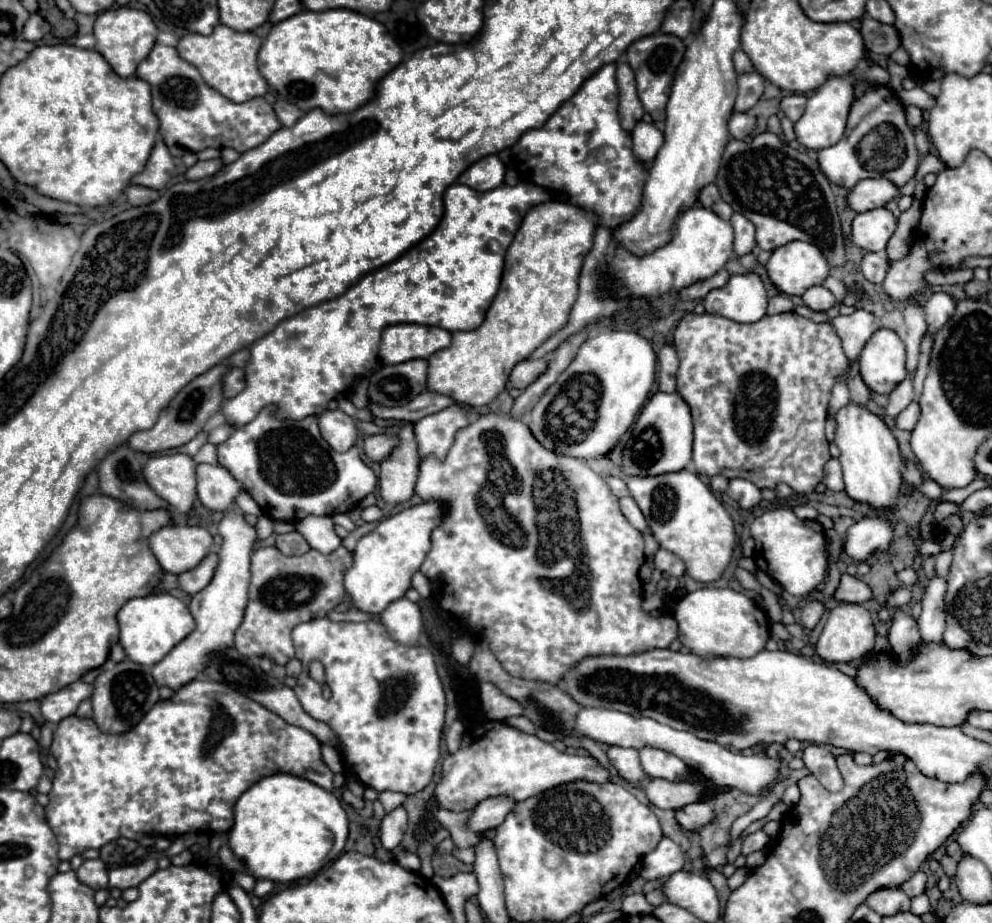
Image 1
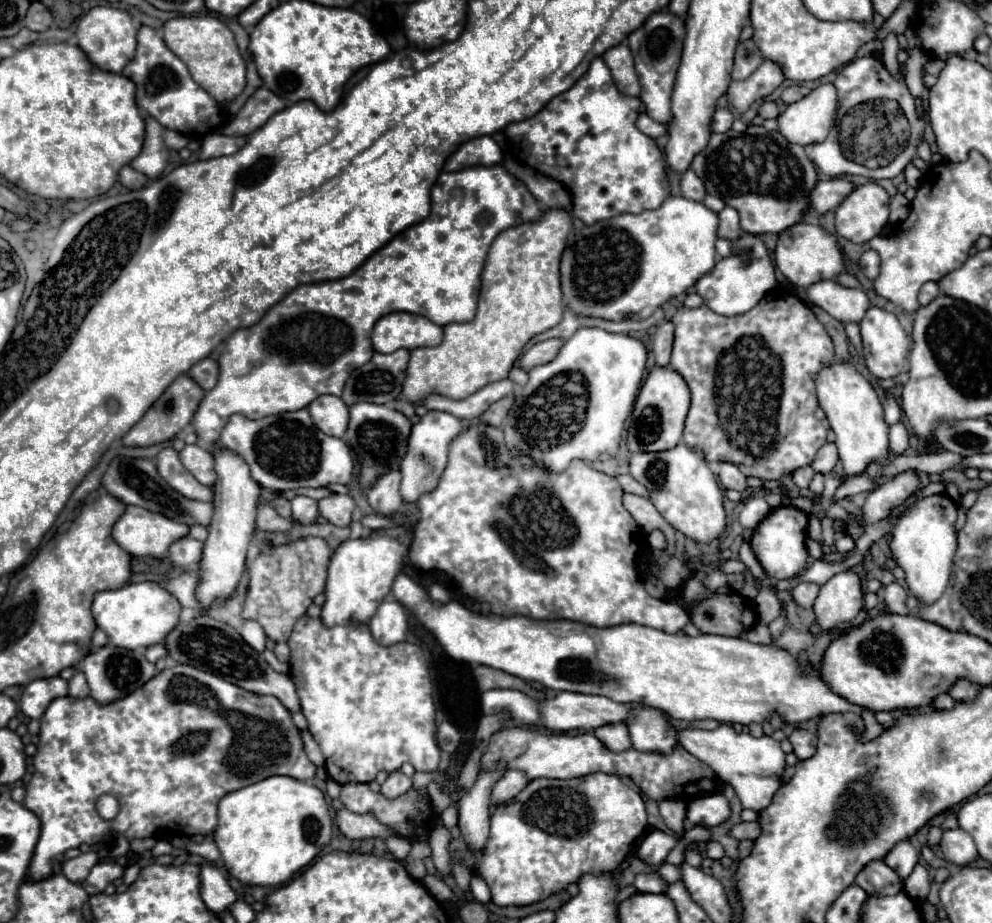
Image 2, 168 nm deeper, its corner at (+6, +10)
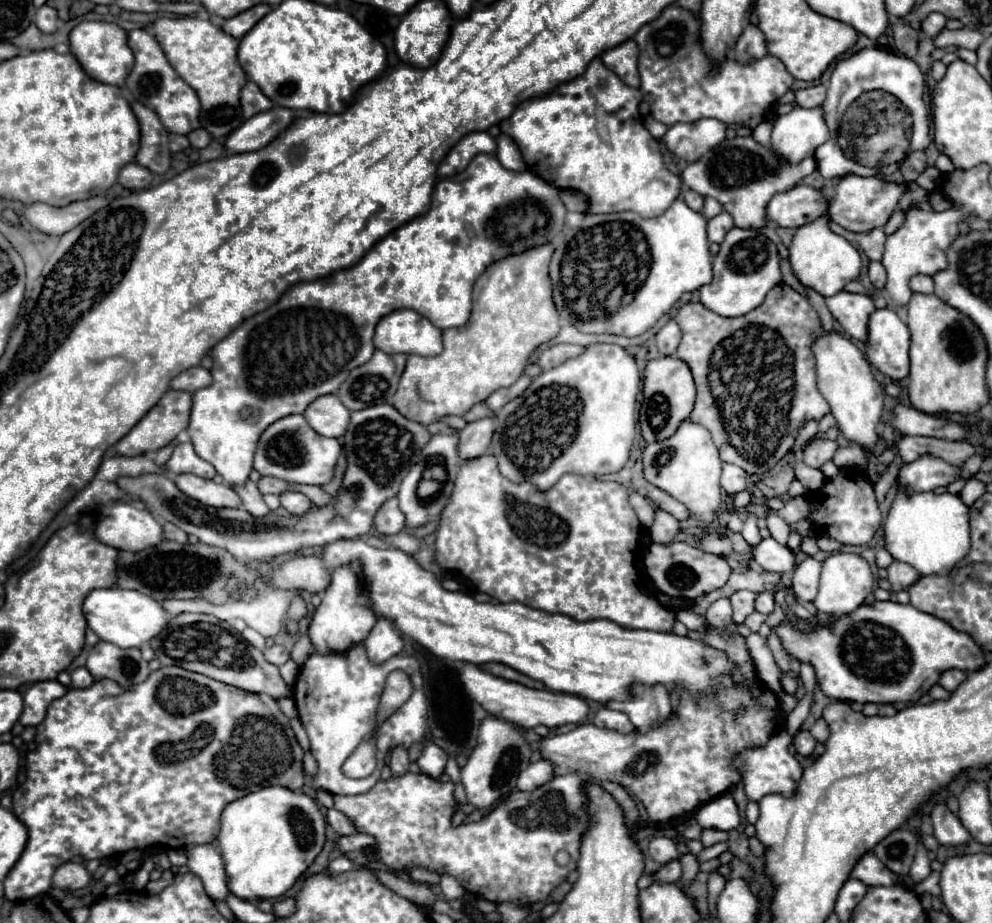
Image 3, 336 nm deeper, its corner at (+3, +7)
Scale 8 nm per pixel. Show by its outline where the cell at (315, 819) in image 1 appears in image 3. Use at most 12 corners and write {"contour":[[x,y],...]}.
{"contour":[[273,785],[229,803],[229,891],[281,897],[321,853],[325,815]]}

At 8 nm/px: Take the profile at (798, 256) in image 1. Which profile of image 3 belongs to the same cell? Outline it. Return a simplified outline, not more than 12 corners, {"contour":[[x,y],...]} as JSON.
{"contour":[[827,217],[795,229],[789,263],[823,297],[857,279],[861,257]]}

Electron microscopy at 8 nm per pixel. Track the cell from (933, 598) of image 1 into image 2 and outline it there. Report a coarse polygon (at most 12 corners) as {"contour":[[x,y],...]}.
{"contour":[[934,494],[898,516],[892,558],[926,604],[948,586],[956,502]]}

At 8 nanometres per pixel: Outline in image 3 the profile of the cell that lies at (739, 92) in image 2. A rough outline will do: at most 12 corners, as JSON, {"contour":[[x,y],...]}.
{"contour":[[669,5],[637,31],[651,117],[757,127],[793,77],[767,55],[717,71],[699,19]]}

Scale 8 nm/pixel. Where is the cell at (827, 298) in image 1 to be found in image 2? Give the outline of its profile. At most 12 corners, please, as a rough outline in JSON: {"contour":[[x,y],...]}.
{"contour":[[836,280],[806,288],[810,302],[842,324],[860,322],[870,308],[860,288]]}

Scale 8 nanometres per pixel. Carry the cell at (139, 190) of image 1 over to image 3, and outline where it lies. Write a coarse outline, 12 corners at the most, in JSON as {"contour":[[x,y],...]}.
{"contour":[[137,163],[125,165],[119,183],[131,191],[147,189],[151,175]]}

